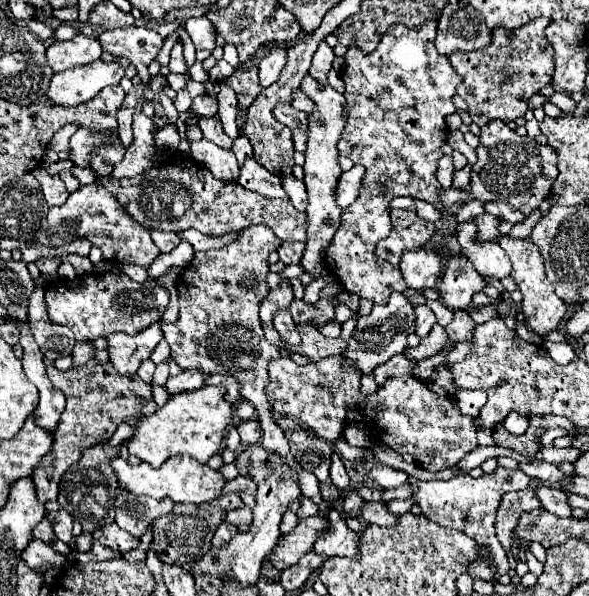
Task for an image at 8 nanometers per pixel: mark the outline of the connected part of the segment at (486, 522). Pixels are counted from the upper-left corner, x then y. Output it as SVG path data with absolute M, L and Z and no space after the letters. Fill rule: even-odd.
M497 468L495 472L483 474L481 478L471 478L469 474L465 474L465 476L455 476L451 480L427 480L427 482L423 482L423 480L409 476L407 482L413 486L413 500L421 506L421 512L425 518L429 518L441 526L461 530L463 534L467 534L469 538L473 538L481 546L481 550L479 550L481 556L493 558L495 566L499 568L499 574L509 572L507 554L495 536L495 514L497 514L501 496L505 492L523 490L529 486L531 478L525 472Z

